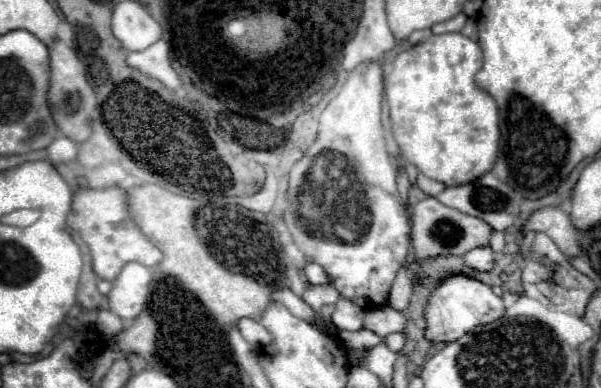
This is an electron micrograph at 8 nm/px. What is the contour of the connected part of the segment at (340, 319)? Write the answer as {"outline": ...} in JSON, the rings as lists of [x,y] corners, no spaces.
{"outline":[[[340,298],[336,304],[336,312],[332,314],[332,324],[340,330],[360,330],[362,328],[364,310],[352,304],[350,300]]]}

